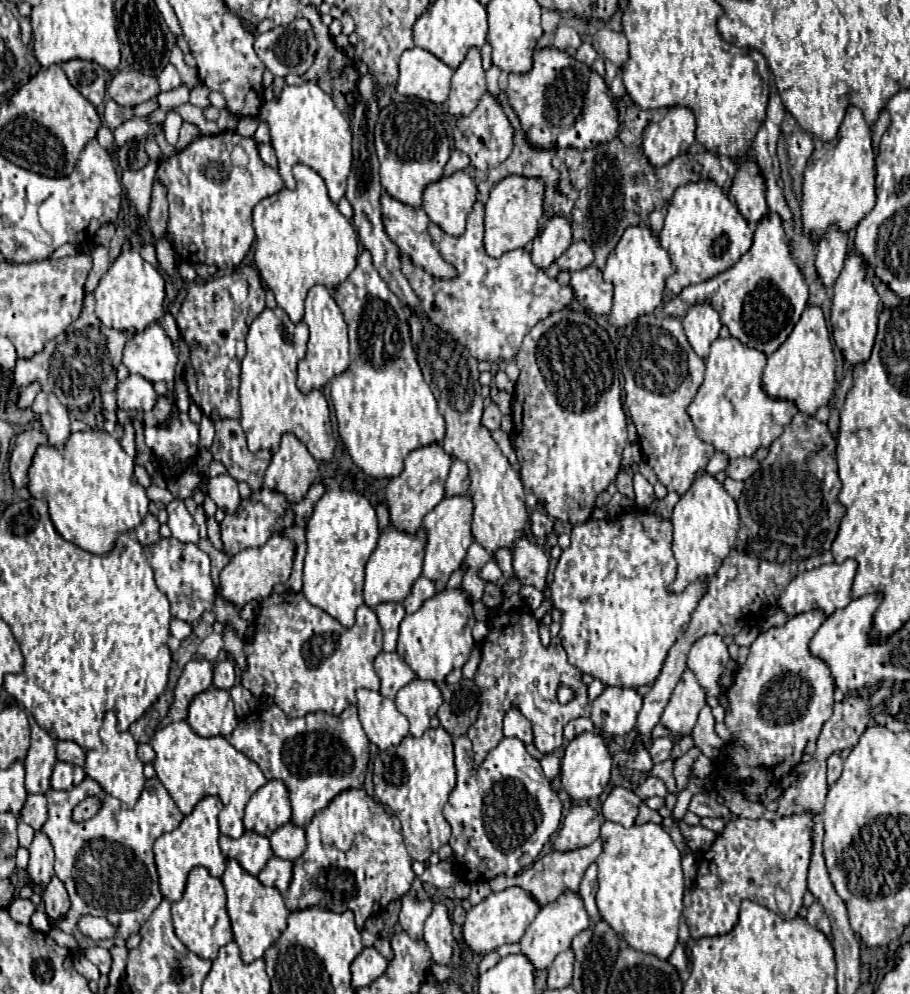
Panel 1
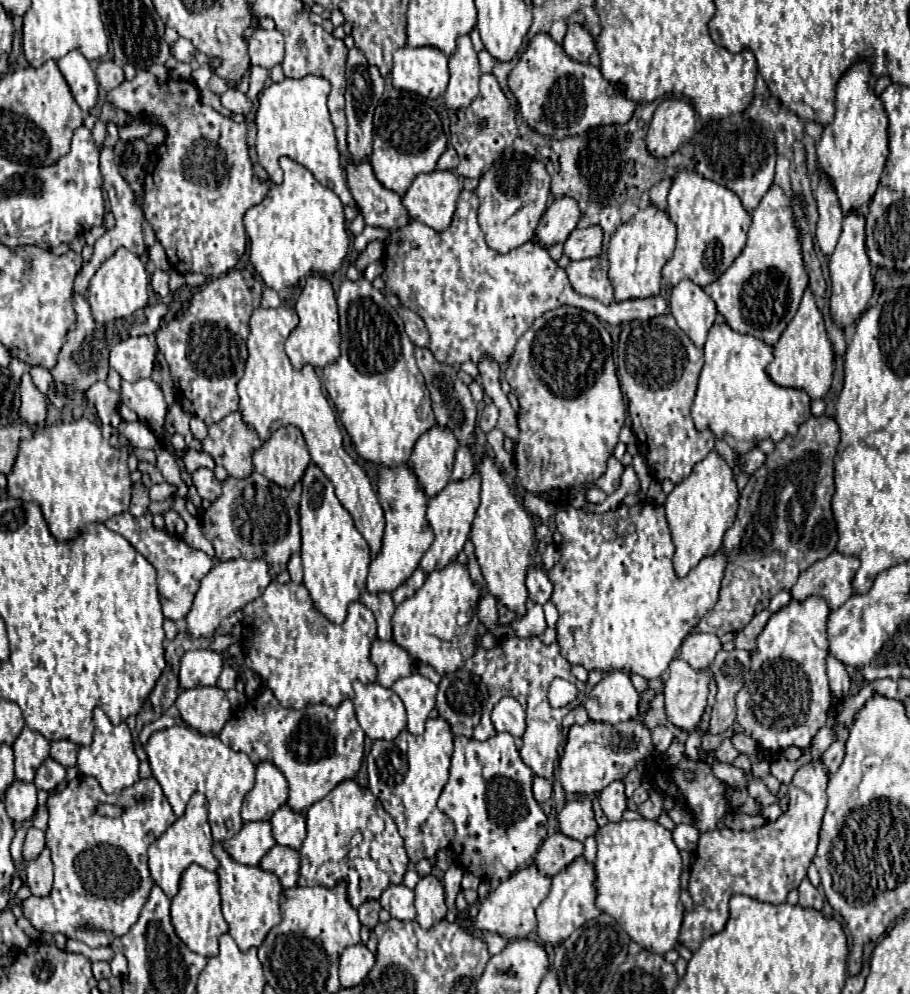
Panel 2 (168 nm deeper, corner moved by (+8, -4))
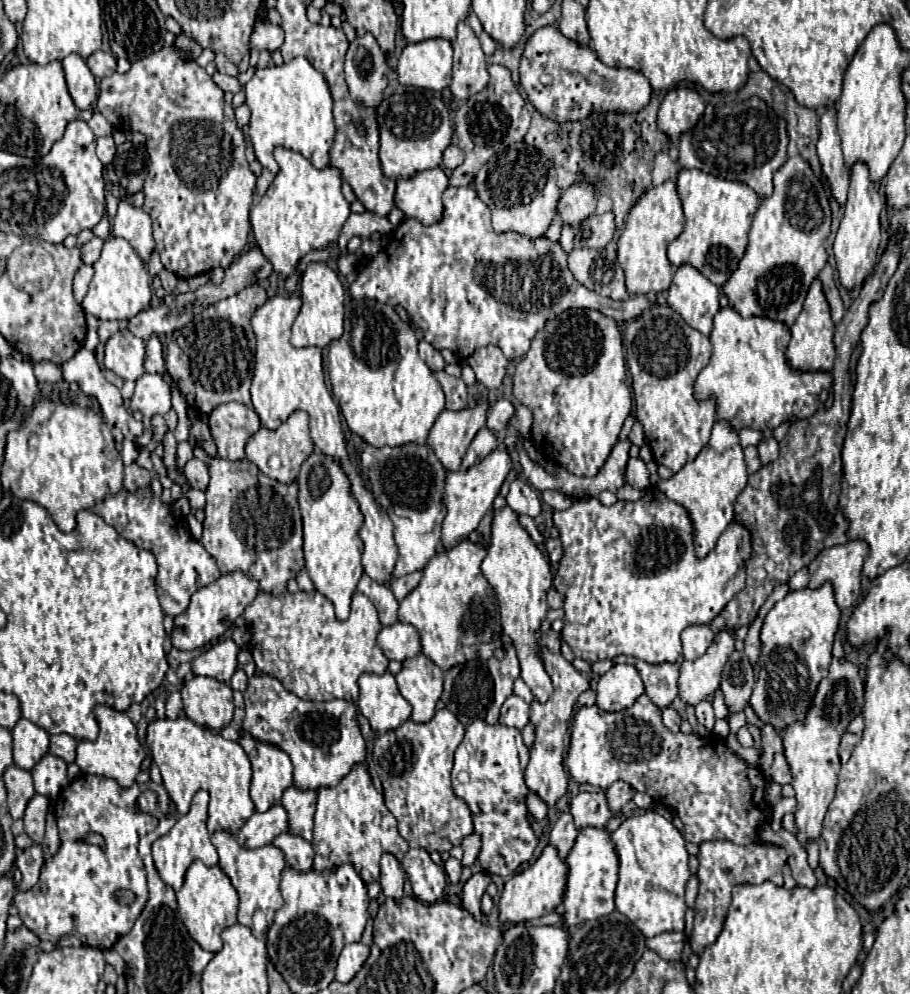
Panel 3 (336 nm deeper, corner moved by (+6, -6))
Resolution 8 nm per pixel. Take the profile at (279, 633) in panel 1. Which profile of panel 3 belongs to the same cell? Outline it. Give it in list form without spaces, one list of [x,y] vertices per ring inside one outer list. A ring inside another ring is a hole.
[[[312,590],[312,592],[298,592],[298,594],[286,592],[284,596],[272,596],[272,594],[260,592],[260,594],[252,600],[252,604],[246,608],[244,616],[246,616],[246,620],[250,620],[248,626],[250,626],[250,632],[252,632],[252,640],[250,640],[250,642],[252,642],[252,656],[254,656],[254,662],[256,662],[256,666],[258,666],[258,670],[262,670],[262,672],[278,678],[288,692],[294,692],[294,694],[300,696],[302,700],[314,700],[314,702],[316,702],[316,700],[342,698],[342,700],[348,700],[348,702],[354,702],[354,704],[356,704],[356,702],[358,702],[358,676],[360,676],[362,672],[384,674],[384,672],[388,670],[388,658],[384,656],[384,652],[382,652],[382,650],[378,648],[378,644],[376,644],[376,636],[378,636],[378,630],[382,628],[382,624],[378,626],[378,612],[376,612],[374,604],[372,604],[366,596],[362,596],[362,592],[356,592],[356,594],[352,596],[352,612],[350,612],[350,618],[344,620],[344,622],[340,622],[340,620],[336,618],[336,614],[334,614],[334,604],[332,604],[326,596],[322,596],[320,592],[316,592],[316,590]],[[312,680],[316,682],[316,688],[310,688],[308,682],[312,682]]]

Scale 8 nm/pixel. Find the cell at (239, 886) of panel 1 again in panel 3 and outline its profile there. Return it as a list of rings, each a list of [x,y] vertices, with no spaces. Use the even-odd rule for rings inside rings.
[[[218,830],[212,834],[212,844],[218,850],[220,862],[218,866],[226,872],[232,886],[236,888],[240,896],[240,908],[238,908],[238,922],[244,926],[252,926],[252,914],[256,908],[262,908],[268,916],[268,922],[272,922],[272,916],[278,908],[282,908],[282,896],[280,896],[280,874],[286,868],[286,860],[280,848],[274,844],[266,844],[260,848],[242,848],[232,832]]]

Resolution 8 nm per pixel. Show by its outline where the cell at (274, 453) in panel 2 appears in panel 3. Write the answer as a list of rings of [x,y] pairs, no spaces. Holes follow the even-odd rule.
[[[298,410],[292,412],[290,418],[286,422],[282,422],[276,430],[268,430],[268,428],[260,428],[254,436],[250,436],[248,444],[246,444],[246,458],[250,462],[254,462],[266,476],[282,482],[282,484],[290,484],[298,478],[298,470],[302,466],[302,462],[314,452],[314,442],[310,438],[310,430],[308,430],[308,414]]]

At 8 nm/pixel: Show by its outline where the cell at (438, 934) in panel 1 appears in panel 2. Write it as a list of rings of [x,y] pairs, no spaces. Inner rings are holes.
[[[424,876],[416,888],[416,910],[418,910],[418,924],[422,928],[432,928],[446,916],[444,904],[444,888],[436,876]]]

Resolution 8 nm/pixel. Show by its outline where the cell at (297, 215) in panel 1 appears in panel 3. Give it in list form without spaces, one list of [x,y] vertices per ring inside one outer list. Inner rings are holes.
[[[276,148],[274,158],[280,172],[268,186],[266,194],[250,208],[250,222],[256,242],[264,256],[272,262],[276,274],[280,278],[288,278],[302,256],[338,240],[340,230],[350,216],[350,204],[340,190],[340,168],[326,166],[324,170],[318,170],[302,154],[288,148]]]

